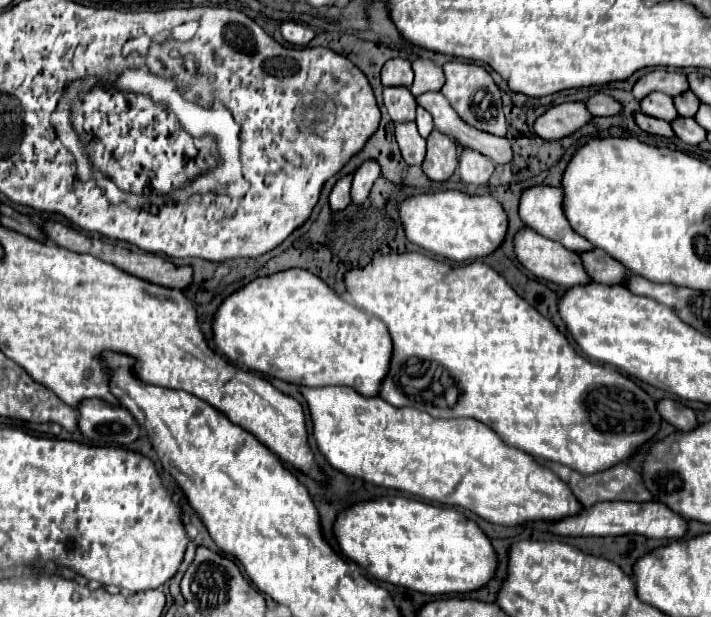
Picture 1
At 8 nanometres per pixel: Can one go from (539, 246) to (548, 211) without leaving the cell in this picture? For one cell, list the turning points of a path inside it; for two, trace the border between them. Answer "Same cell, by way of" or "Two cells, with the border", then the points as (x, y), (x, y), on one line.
Two cells, with the border (526, 227), (532, 228), (532, 230), (541, 234), (544, 238), (559, 242), (568, 250), (572, 250), (572, 252), (579, 253)

